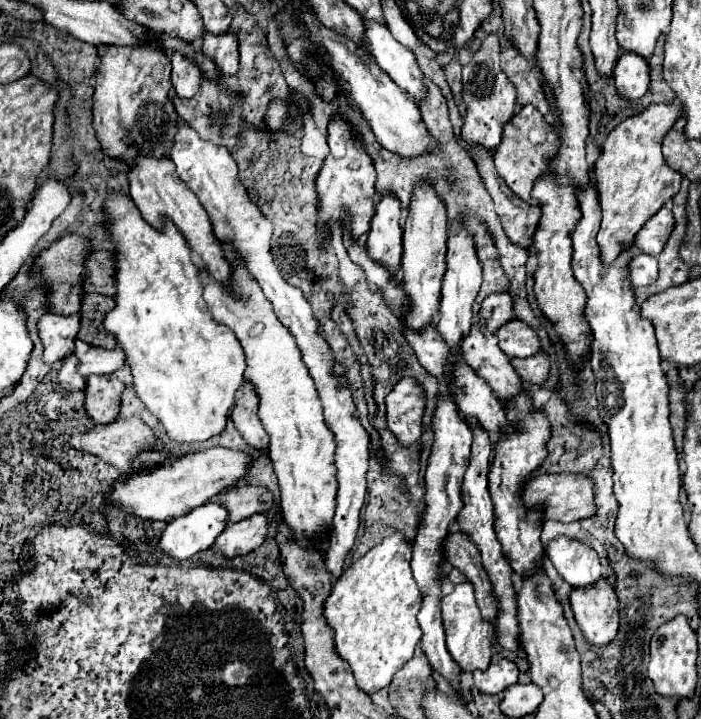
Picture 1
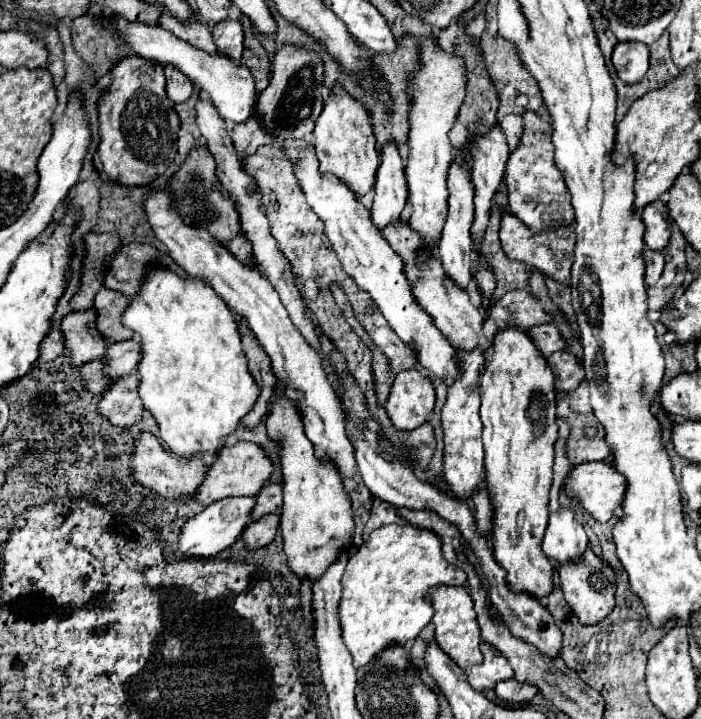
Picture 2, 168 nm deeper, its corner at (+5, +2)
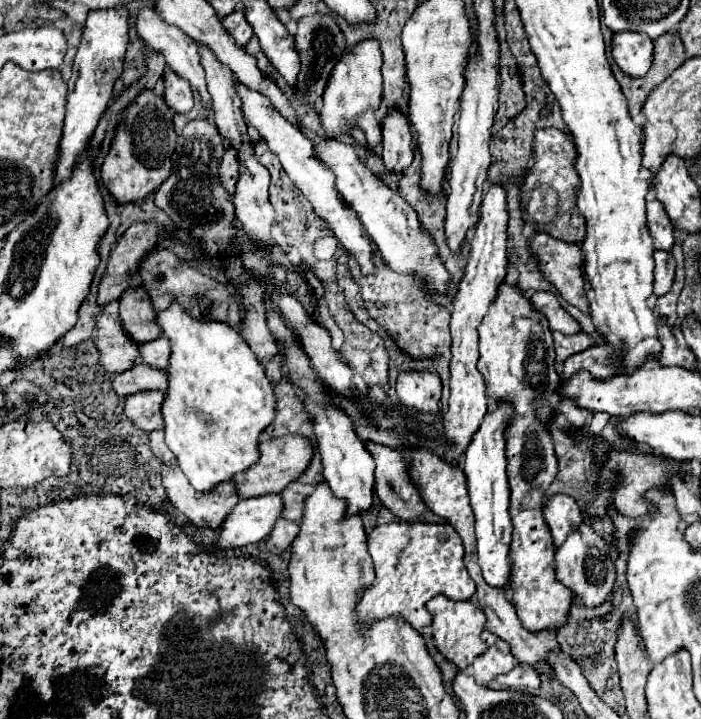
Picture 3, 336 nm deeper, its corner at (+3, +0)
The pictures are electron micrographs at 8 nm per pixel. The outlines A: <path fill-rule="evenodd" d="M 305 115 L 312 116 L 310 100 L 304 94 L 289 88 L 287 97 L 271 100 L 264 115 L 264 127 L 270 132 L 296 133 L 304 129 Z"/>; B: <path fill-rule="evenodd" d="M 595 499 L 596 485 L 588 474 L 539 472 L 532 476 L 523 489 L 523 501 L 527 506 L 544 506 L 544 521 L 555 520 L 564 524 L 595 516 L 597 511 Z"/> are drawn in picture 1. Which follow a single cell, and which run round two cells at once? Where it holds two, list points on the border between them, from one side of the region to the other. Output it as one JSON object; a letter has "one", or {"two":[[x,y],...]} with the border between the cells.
{"A":"one","B":"one"}

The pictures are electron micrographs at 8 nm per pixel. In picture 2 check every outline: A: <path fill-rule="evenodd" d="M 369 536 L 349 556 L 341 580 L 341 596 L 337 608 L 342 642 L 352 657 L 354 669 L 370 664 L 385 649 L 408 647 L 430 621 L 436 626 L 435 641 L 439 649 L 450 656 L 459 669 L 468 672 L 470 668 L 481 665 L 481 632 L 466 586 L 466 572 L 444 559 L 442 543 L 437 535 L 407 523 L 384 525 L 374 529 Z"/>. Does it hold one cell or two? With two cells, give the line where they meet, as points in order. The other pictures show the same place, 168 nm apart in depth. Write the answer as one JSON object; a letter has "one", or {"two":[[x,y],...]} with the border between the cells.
{"A":{"two":[[465,585],[438,585],[428,595],[432,607],[431,620]]}}

